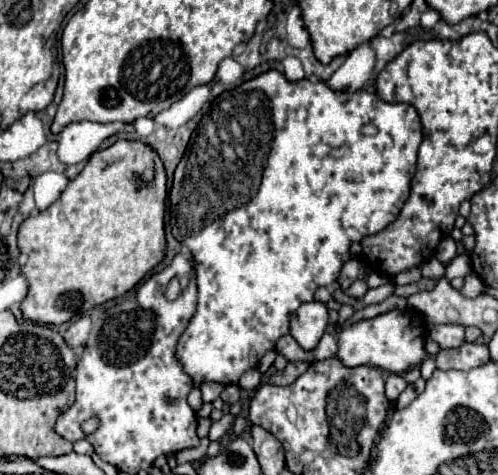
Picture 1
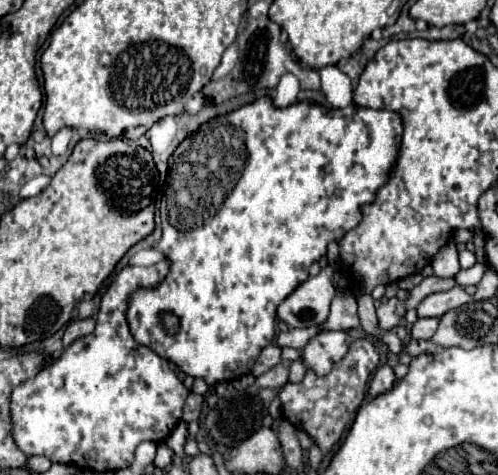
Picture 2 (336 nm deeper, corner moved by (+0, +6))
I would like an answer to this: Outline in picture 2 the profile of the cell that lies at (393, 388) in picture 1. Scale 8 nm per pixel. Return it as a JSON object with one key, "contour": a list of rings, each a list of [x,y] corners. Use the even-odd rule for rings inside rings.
{"contour":[[[389,364],[381,366],[375,370],[373,378],[371,378],[371,384],[369,384],[369,394],[371,396],[379,396],[387,390],[391,390],[395,384],[395,374],[393,374],[393,368]]]}

